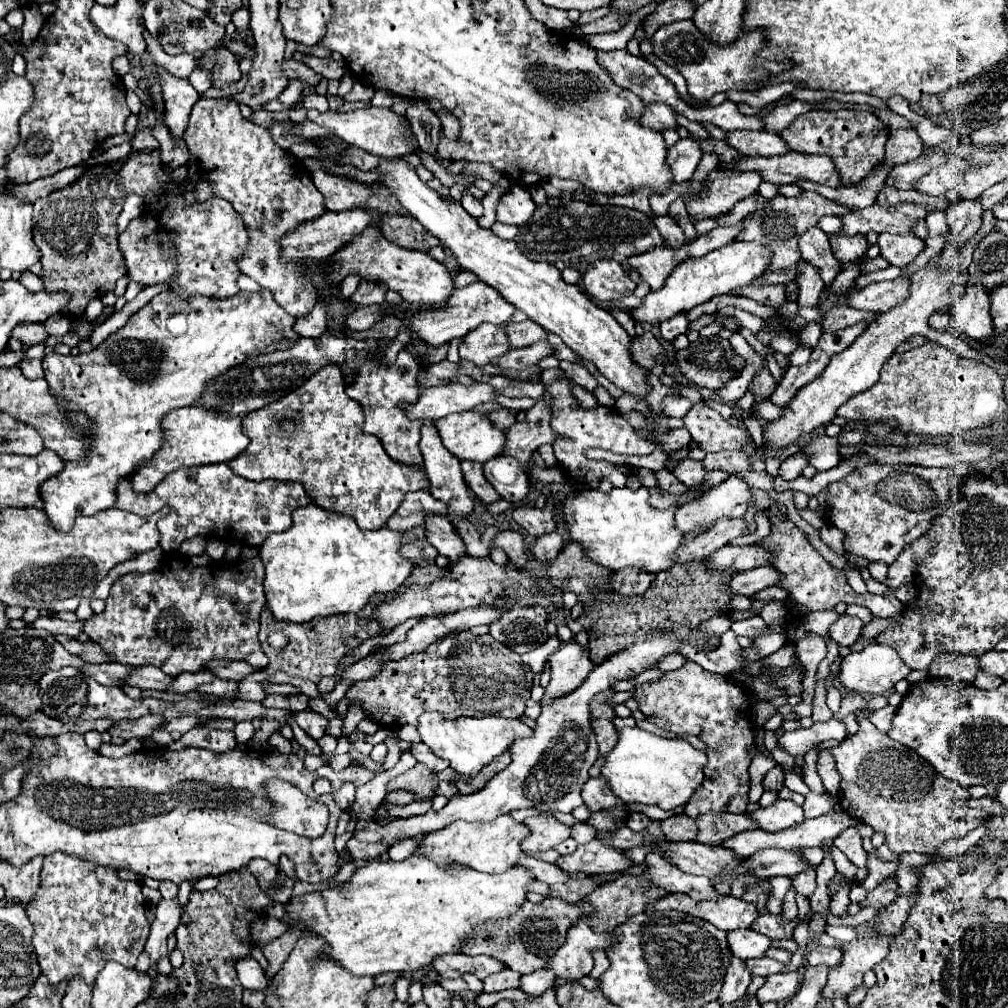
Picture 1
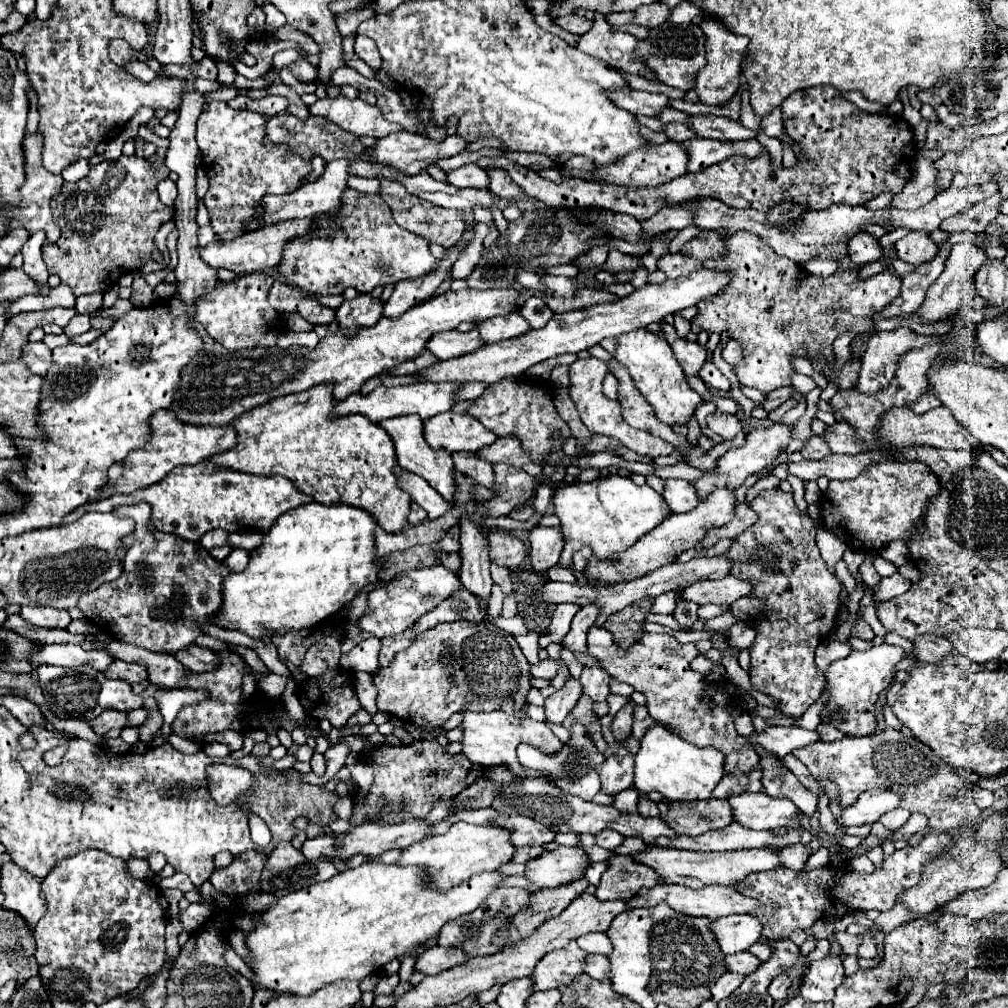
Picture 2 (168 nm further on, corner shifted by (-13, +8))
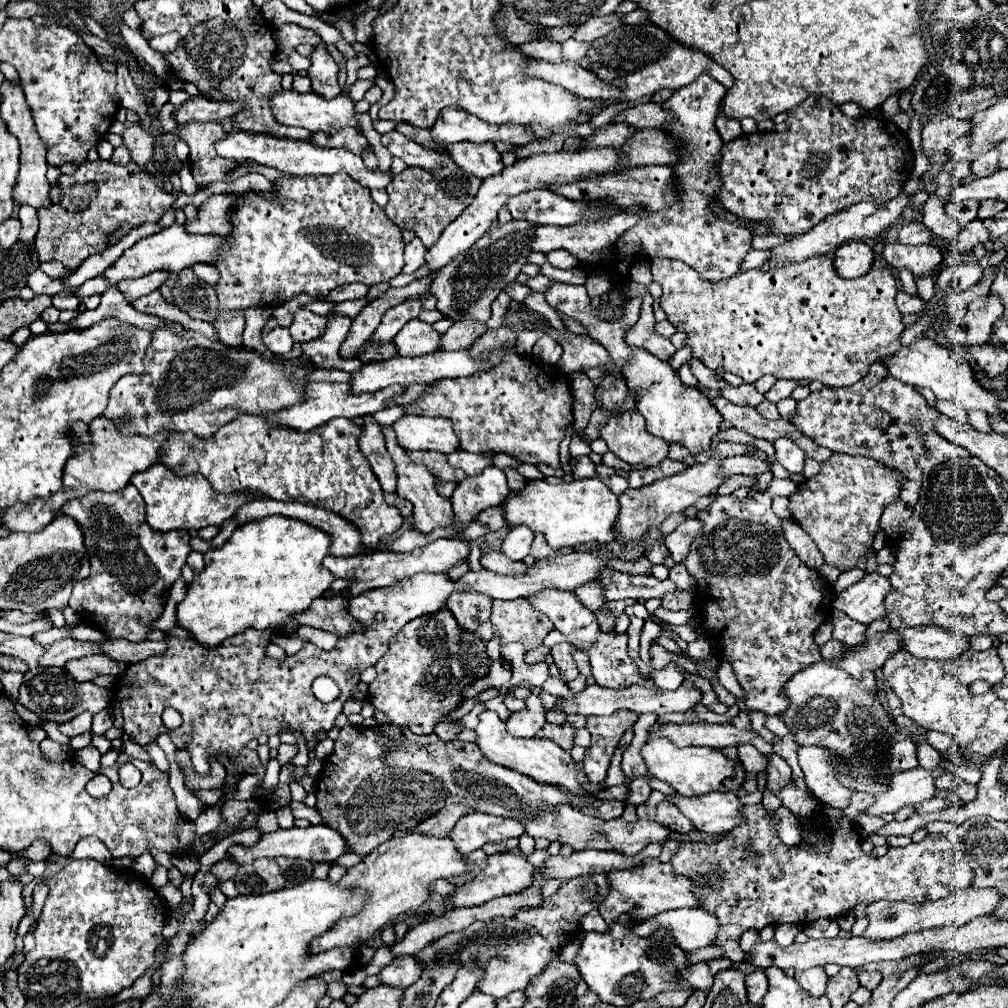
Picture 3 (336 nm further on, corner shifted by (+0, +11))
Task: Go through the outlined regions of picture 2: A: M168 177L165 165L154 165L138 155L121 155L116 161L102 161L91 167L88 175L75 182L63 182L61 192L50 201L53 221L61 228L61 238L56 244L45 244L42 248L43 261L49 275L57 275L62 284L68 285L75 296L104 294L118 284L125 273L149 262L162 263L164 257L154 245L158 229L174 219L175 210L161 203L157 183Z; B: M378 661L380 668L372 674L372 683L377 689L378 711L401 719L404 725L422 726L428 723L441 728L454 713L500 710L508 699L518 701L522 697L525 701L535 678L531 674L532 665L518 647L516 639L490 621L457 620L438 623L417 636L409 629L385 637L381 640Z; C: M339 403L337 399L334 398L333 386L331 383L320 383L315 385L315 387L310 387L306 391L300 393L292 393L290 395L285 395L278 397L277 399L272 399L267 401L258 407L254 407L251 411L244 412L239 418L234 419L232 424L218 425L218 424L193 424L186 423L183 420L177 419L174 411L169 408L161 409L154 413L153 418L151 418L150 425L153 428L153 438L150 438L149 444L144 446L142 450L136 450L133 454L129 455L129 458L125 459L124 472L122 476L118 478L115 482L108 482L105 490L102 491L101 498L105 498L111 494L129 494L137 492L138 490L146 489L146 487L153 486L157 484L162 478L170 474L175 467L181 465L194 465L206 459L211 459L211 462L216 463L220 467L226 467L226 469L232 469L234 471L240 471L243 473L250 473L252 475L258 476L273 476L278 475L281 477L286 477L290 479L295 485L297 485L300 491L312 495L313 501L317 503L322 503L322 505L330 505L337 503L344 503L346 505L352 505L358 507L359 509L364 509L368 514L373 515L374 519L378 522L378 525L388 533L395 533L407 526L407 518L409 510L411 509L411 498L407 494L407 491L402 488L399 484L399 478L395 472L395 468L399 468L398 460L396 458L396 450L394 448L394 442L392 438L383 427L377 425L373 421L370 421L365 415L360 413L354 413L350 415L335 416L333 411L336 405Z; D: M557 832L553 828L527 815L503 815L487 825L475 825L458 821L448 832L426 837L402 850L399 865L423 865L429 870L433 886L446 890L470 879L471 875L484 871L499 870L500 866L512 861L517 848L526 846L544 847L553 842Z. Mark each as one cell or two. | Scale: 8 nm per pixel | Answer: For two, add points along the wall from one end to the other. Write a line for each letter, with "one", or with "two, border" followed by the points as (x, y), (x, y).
A: one
B: two, border (415, 636), (410, 644), (401, 650), (386, 666), (380, 667)
C: two, border (233, 423), (240, 441), (238, 445), (233, 449), (224, 450), (210, 458)
D: two, border (490, 822), (504, 826), (510, 832), (511, 842), (517, 847)

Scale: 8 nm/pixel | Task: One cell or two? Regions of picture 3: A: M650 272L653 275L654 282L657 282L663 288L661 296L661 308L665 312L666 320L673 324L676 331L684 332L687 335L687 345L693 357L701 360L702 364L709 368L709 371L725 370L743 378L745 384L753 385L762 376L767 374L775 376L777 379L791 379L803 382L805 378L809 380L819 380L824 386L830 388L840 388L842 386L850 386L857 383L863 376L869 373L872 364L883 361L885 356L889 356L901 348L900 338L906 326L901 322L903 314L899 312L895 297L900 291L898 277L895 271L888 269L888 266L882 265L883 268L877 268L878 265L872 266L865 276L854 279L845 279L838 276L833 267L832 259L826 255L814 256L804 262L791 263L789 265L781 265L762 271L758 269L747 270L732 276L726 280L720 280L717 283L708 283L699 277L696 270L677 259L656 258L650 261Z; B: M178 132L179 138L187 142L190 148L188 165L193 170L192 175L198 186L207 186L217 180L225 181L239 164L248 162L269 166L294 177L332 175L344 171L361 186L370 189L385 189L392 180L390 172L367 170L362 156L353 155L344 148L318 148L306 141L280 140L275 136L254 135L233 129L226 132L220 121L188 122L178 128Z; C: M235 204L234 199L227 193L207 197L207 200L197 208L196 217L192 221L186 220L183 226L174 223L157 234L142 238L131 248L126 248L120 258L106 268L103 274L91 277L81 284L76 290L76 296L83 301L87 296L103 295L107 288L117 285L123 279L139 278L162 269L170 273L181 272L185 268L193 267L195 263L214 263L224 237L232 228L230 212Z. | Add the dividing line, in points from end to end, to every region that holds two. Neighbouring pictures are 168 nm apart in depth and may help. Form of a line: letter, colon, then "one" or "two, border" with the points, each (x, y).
A: one
B: two, border (227, 132), (214, 142), (214, 149), (222, 157), (234, 160), (238, 164)
C: two, border (183, 225), (189, 232), (194, 234), (219, 235), (223, 237)

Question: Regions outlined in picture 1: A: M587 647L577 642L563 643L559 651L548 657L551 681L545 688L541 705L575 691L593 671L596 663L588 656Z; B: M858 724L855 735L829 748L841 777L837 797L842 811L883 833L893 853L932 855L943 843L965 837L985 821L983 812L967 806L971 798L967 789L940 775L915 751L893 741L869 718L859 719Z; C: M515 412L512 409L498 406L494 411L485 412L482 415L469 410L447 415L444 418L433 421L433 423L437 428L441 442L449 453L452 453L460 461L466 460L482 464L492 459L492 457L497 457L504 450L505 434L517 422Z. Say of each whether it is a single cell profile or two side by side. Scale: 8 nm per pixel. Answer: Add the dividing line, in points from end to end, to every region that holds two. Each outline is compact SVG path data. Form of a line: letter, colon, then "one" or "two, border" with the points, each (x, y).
A: one
B: one
C: two, border (483, 414), (494, 424), (505, 432)

